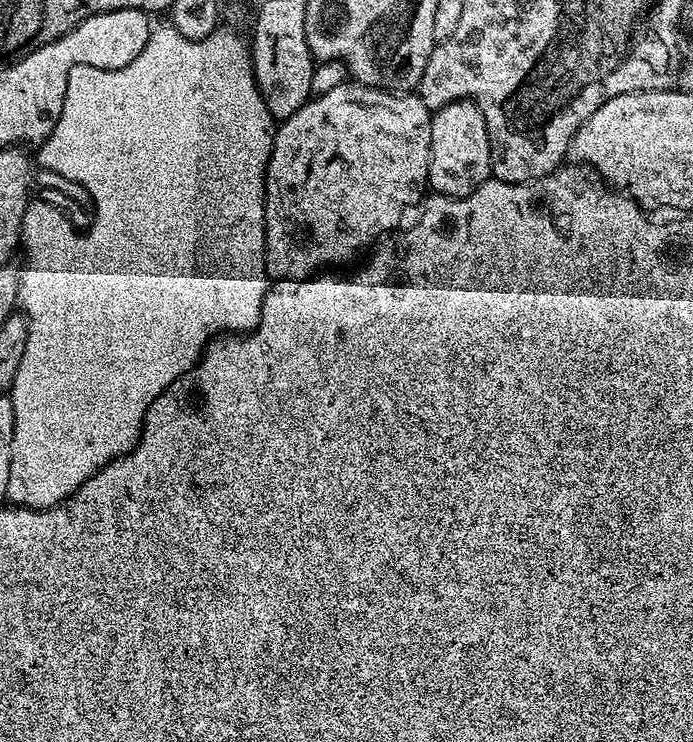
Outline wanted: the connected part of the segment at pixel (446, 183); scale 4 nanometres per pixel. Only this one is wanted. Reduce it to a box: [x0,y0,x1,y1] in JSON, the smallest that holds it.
[426,100,492,196]

